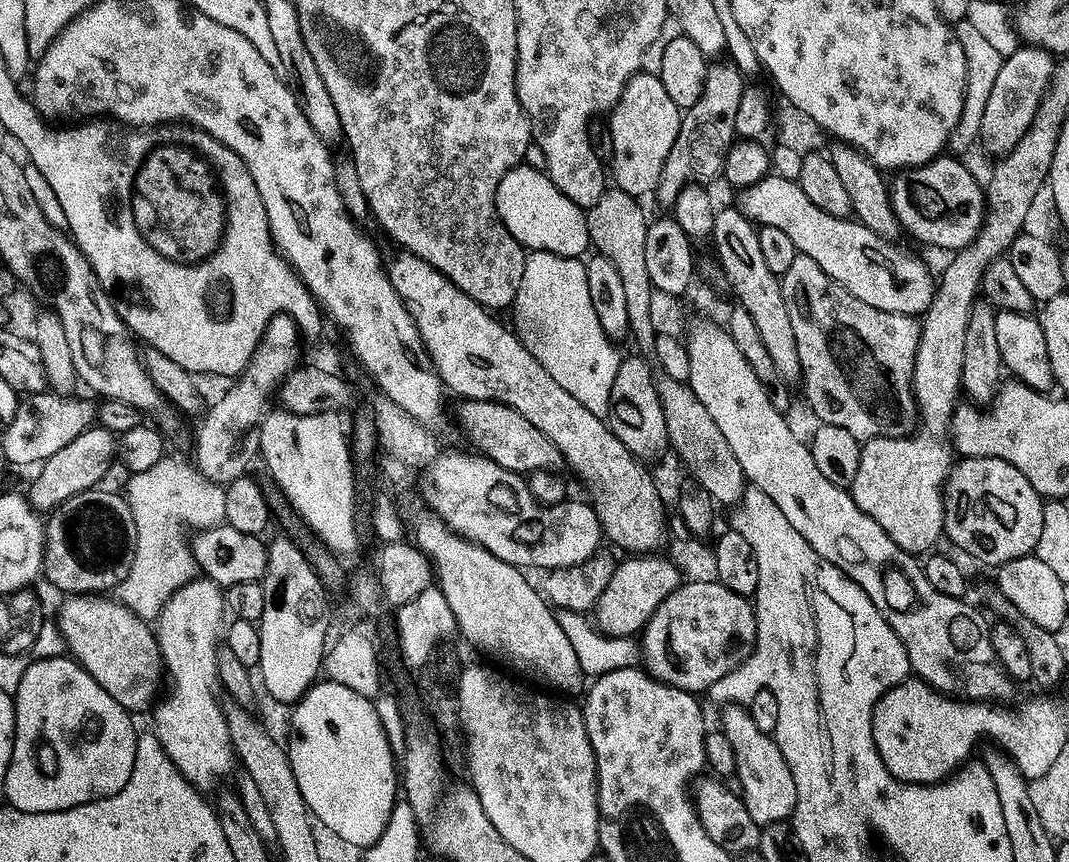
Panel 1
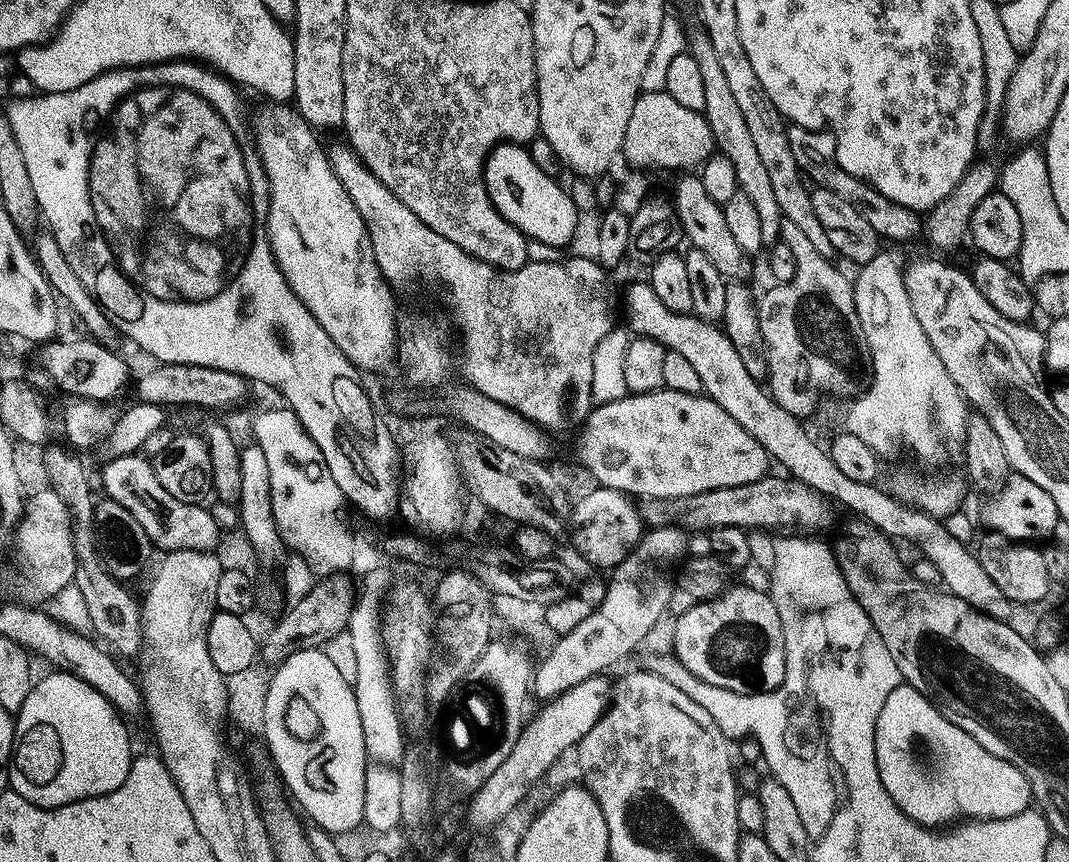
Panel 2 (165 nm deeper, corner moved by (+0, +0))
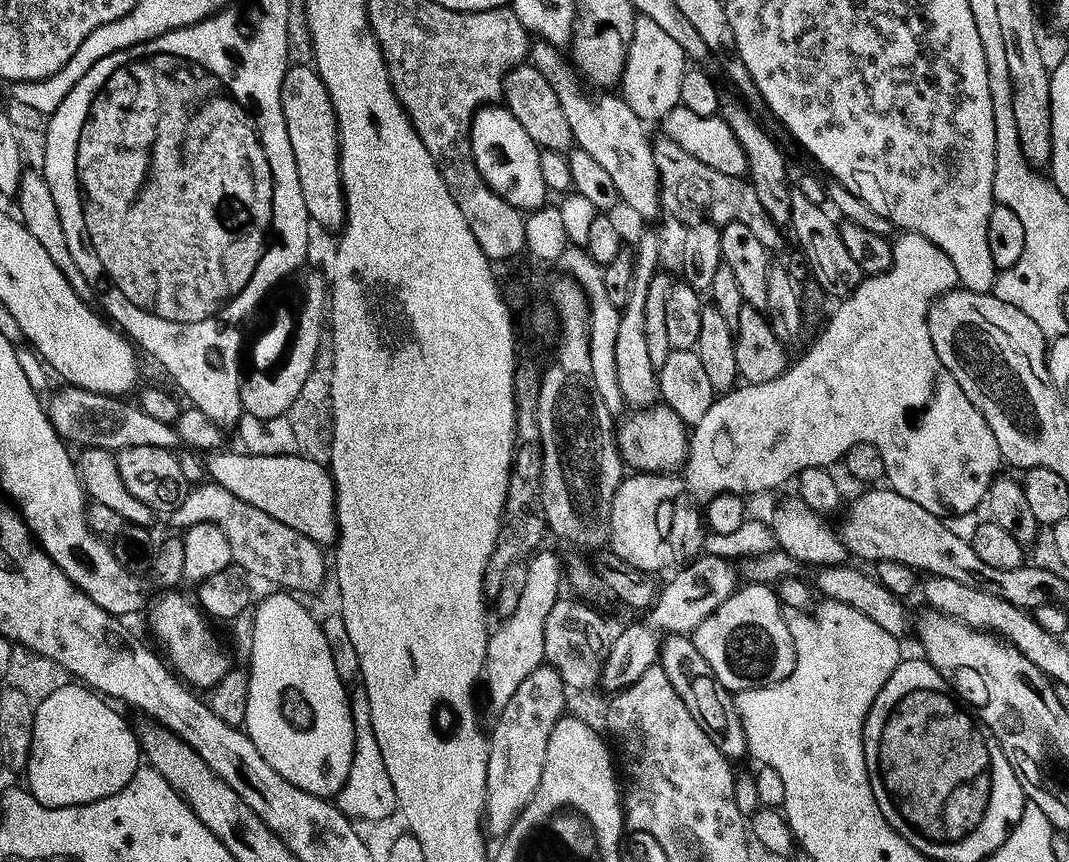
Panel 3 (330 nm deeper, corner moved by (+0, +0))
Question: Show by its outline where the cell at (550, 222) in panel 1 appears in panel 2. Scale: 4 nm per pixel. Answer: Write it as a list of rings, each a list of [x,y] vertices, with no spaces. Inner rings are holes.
[[[497,144],[484,163],[484,185],[502,218],[509,220],[529,240],[563,249],[572,240],[578,211],[569,193],[556,183],[553,177],[538,170],[527,147],[518,144]]]

